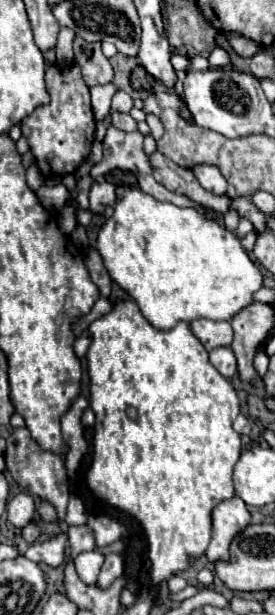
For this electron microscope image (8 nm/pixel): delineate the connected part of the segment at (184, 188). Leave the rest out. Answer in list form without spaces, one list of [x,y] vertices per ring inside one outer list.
[[[154,151],[154,153],[150,155],[150,165],[152,165],[154,179],[156,179],[158,183],[162,183],[168,191],[186,195],[186,197],[190,197],[192,201],[196,201],[196,203],[200,203],[200,205],[204,205],[204,207],[208,207],[208,209],[214,209],[214,211],[218,211],[218,213],[226,213],[226,211],[228,211],[230,197],[228,197],[228,195],[212,195],[212,193],[208,193],[206,189],[202,189],[190,169],[178,167],[176,163],[168,161],[168,159],[166,159],[162,153],[158,153],[158,151]]]

